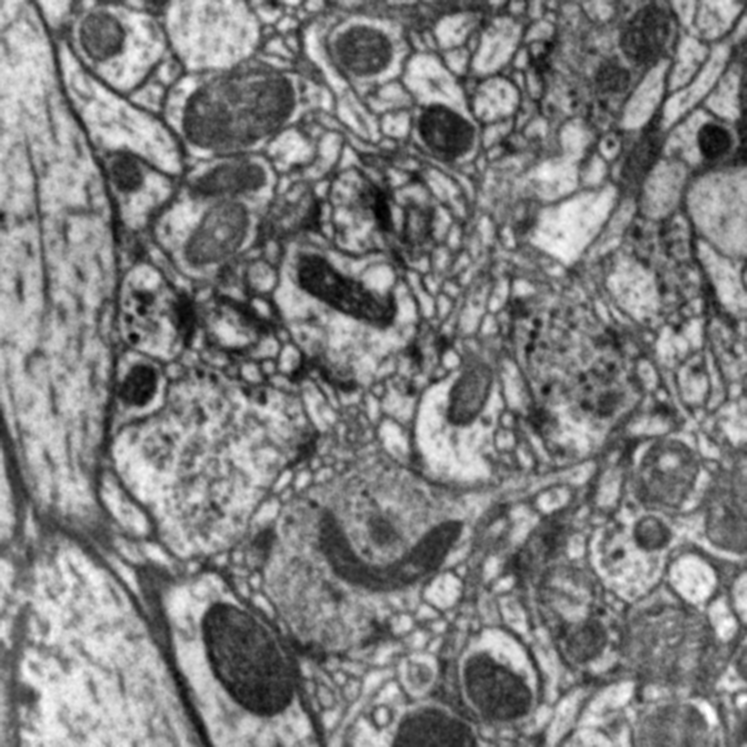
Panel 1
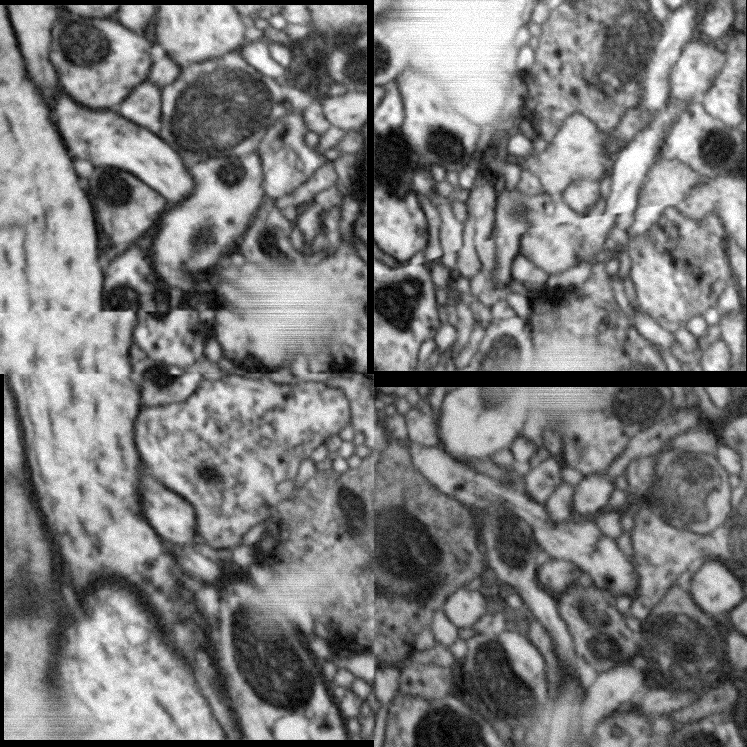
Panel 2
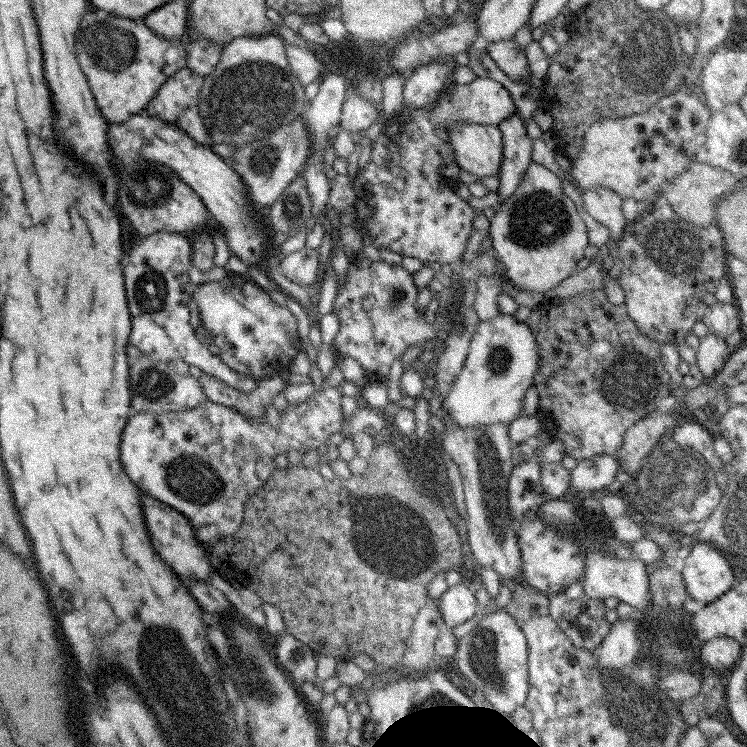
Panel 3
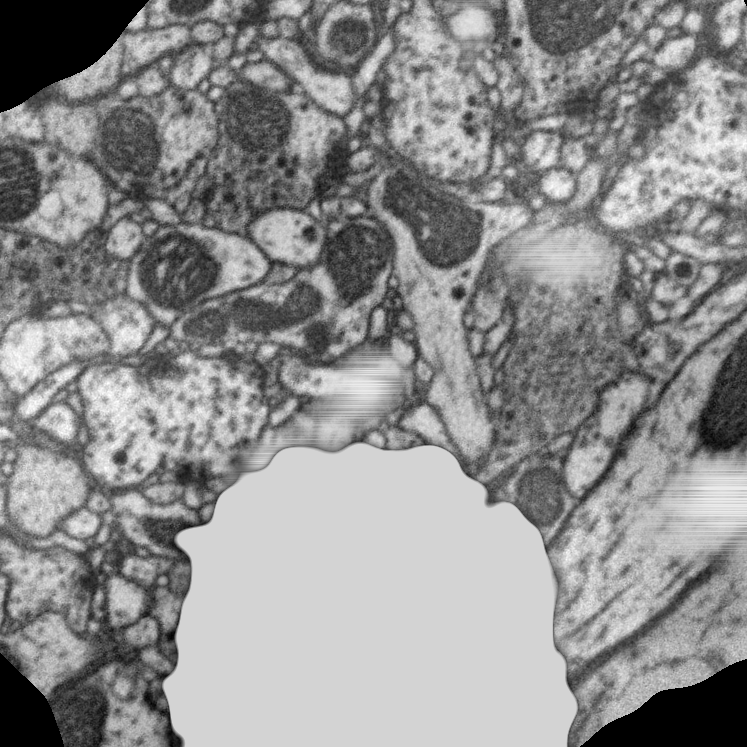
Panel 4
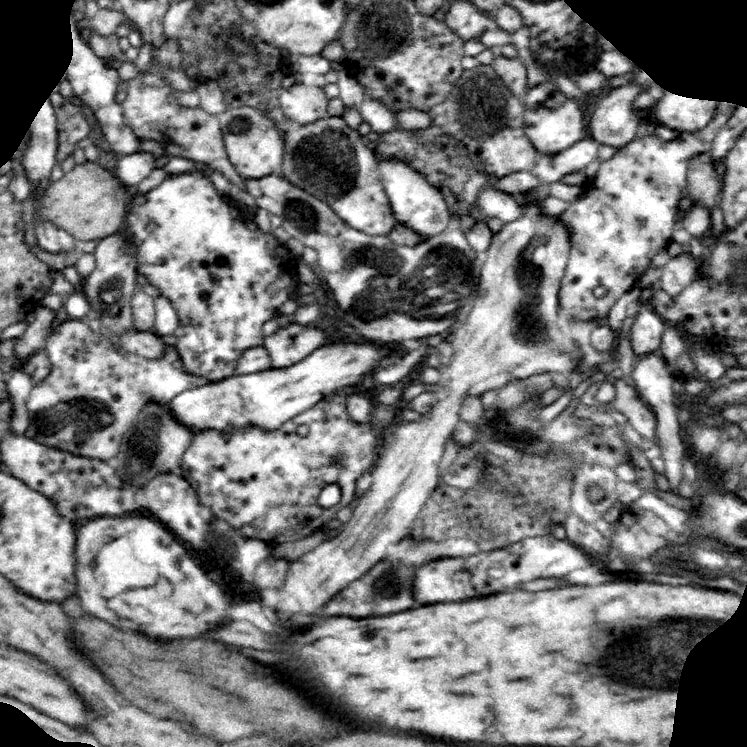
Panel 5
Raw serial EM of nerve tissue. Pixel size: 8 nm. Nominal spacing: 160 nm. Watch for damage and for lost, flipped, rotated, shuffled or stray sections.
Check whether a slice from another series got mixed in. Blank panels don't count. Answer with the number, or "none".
none

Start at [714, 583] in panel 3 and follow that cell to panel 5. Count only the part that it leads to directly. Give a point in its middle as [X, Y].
[688, 107]

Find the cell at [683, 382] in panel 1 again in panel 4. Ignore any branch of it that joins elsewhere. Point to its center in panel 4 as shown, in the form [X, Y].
[191, 65]

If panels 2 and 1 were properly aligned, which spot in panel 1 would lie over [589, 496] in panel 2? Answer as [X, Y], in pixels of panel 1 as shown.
[574, 485]

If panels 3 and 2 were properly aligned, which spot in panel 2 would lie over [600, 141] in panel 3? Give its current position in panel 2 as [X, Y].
[582, 140]

